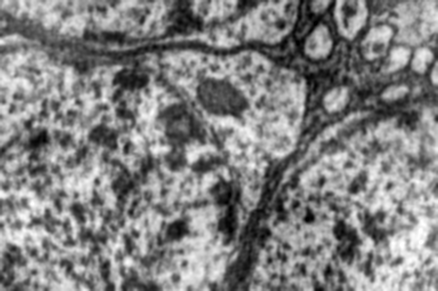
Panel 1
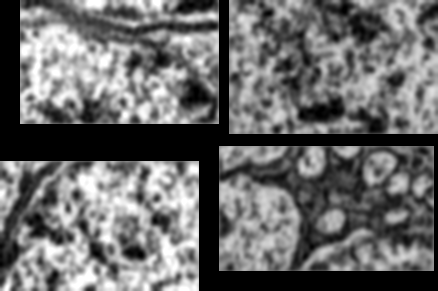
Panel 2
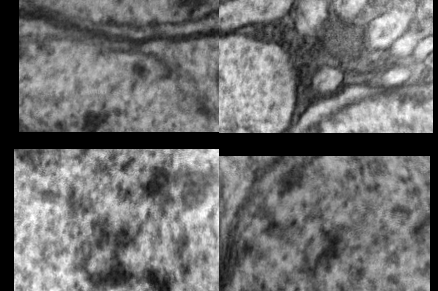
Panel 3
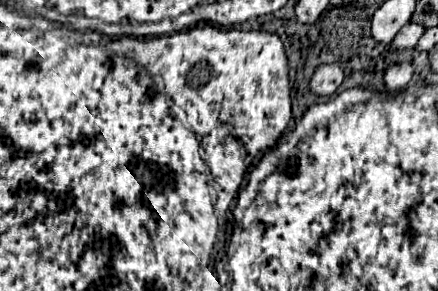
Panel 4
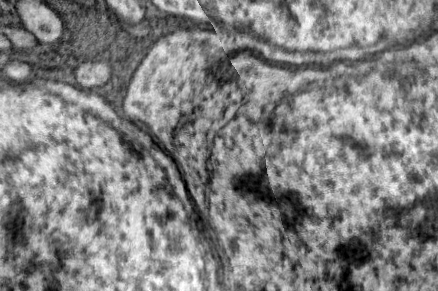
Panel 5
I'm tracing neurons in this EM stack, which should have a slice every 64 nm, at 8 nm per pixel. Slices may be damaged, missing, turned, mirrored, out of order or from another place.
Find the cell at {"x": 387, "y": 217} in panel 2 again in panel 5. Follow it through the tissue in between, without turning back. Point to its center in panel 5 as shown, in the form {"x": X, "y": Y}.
{"x": 15, "y": 71}

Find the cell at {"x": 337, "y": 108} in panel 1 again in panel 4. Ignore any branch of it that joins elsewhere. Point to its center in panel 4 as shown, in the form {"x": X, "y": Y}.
{"x": 326, "y": 80}

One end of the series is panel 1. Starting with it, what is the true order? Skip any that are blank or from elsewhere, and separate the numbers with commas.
1, 2, 3, 4, 5

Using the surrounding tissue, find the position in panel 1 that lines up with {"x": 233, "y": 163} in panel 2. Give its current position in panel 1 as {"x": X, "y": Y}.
{"x": 241, "y": 41}

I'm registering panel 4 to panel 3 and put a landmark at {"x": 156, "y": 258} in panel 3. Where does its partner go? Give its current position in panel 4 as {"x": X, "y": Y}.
{"x": 151, "y": 269}

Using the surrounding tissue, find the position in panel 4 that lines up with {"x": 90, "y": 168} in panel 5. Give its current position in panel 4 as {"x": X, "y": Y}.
{"x": 336, "y": 183}

